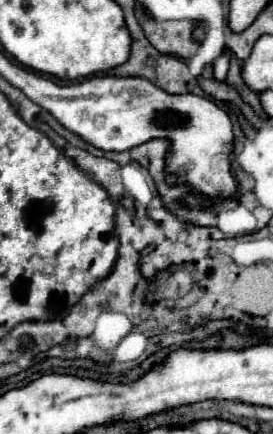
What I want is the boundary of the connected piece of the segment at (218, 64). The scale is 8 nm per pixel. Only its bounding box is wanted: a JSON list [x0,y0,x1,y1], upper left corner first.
[213,51,229,81]

